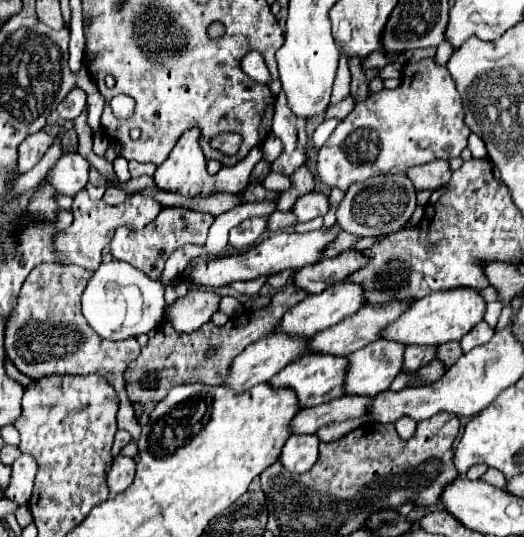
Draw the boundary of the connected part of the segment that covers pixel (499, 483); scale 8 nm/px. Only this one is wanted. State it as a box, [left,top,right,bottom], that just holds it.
[481,468,506,489]

